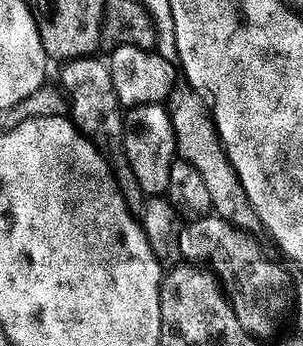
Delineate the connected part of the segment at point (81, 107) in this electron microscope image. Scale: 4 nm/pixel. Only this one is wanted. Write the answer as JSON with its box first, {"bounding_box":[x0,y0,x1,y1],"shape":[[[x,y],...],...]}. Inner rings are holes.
{"bounding_box":[58,56,125,158],"shape":[[[96,56],[74,58],[63,63],[58,85],[67,96],[68,114],[80,133],[109,158],[123,157],[125,115],[114,90],[109,63],[99,62]]]}

